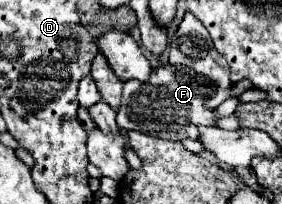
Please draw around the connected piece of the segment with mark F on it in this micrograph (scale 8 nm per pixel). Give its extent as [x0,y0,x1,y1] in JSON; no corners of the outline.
[117,62,219,142]

